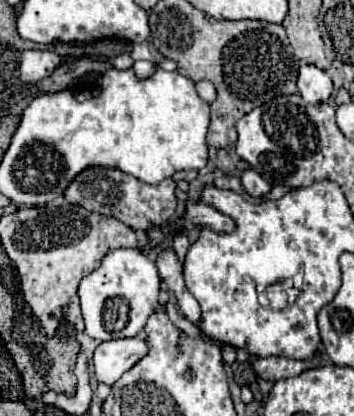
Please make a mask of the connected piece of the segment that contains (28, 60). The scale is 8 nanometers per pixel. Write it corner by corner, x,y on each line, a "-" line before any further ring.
24,51
22,53
22,67
20,67
20,79
24,83
36,83
58,67
60,57
52,51

